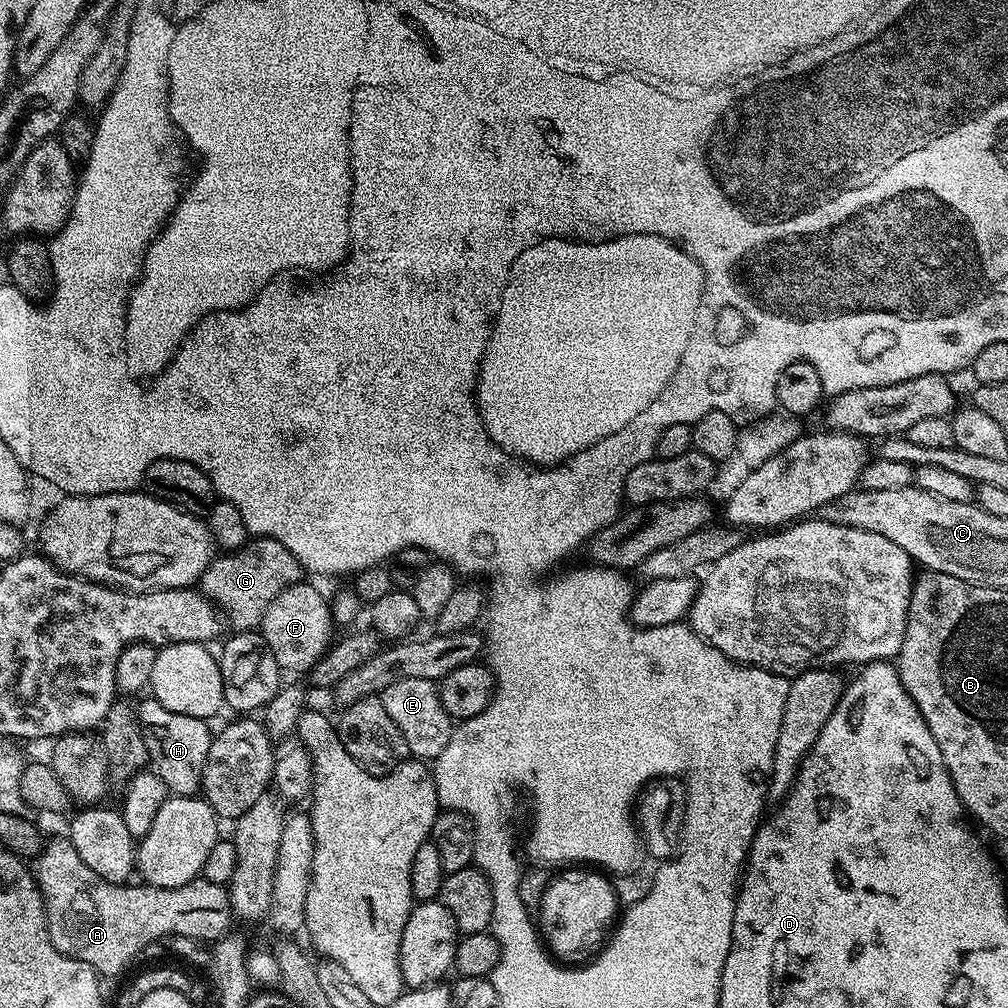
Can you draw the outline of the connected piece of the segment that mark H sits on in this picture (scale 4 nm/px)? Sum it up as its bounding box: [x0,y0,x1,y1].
[138,698,214,796]

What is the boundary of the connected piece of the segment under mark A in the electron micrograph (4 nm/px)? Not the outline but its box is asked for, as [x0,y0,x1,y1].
[34,839,234,977]

